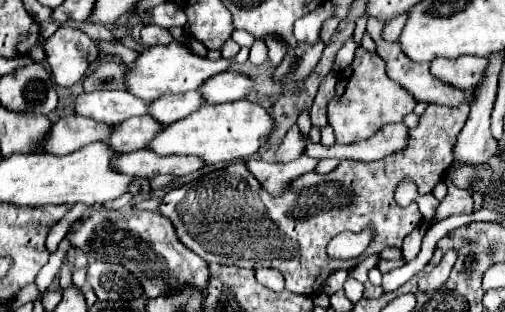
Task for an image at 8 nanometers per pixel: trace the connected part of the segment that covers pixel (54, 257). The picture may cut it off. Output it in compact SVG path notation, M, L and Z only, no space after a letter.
M65 237L60 242L57 251L50 255L48 263L42 267L35 279L39 291L46 291L58 275L63 259L70 247L70 241Z

